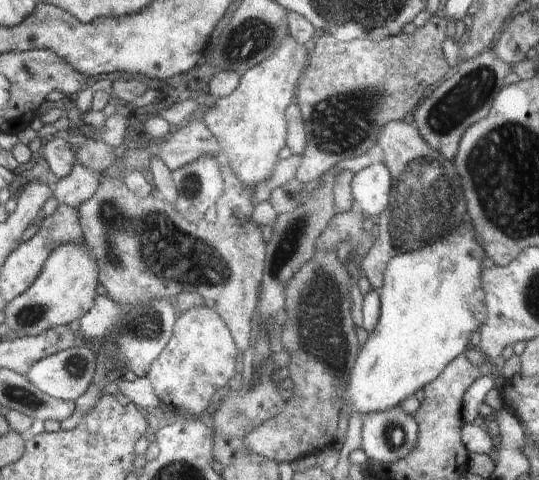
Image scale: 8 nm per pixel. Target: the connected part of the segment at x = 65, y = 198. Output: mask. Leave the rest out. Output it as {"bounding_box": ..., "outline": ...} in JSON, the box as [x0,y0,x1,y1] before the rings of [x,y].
{"bounding_box":[53,161,100,208],"outline":[[[76,161],[72,171],[53,186],[53,195],[59,204],[77,208],[96,193],[100,180],[100,172],[88,169]]]}

